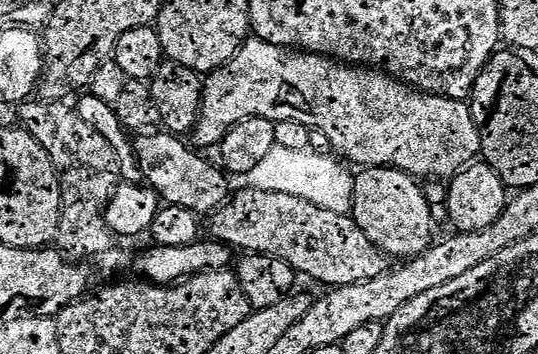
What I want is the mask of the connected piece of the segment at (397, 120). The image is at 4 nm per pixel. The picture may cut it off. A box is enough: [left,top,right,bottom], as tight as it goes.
[195,36,481,179]

